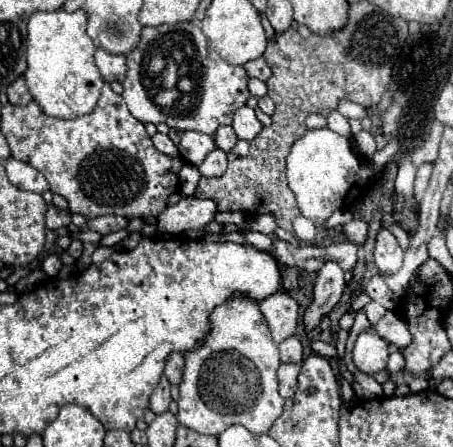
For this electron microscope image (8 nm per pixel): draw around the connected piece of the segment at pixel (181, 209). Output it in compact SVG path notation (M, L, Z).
M181 198L175 206L167 206L159 216L157 216L157 232L161 240L169 240L175 238L187 230L197 230L197 228L205 228L213 216L215 216L217 208L215 202L209 200L199 200L199 198Z

